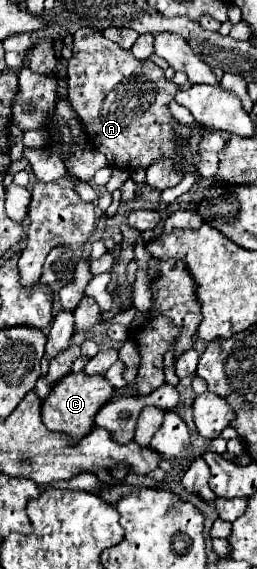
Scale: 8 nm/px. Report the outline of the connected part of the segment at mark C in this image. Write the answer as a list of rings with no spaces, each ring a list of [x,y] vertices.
[[[83,371],[81,373],[69,373],[65,375],[59,385],[55,385],[49,393],[49,397],[43,403],[43,423],[57,433],[65,433],[71,443],[79,443],[85,435],[89,435],[89,431],[95,425],[95,415],[99,413],[99,409],[111,401],[115,387],[103,377],[103,375],[95,375],[95,377],[87,377]]]

